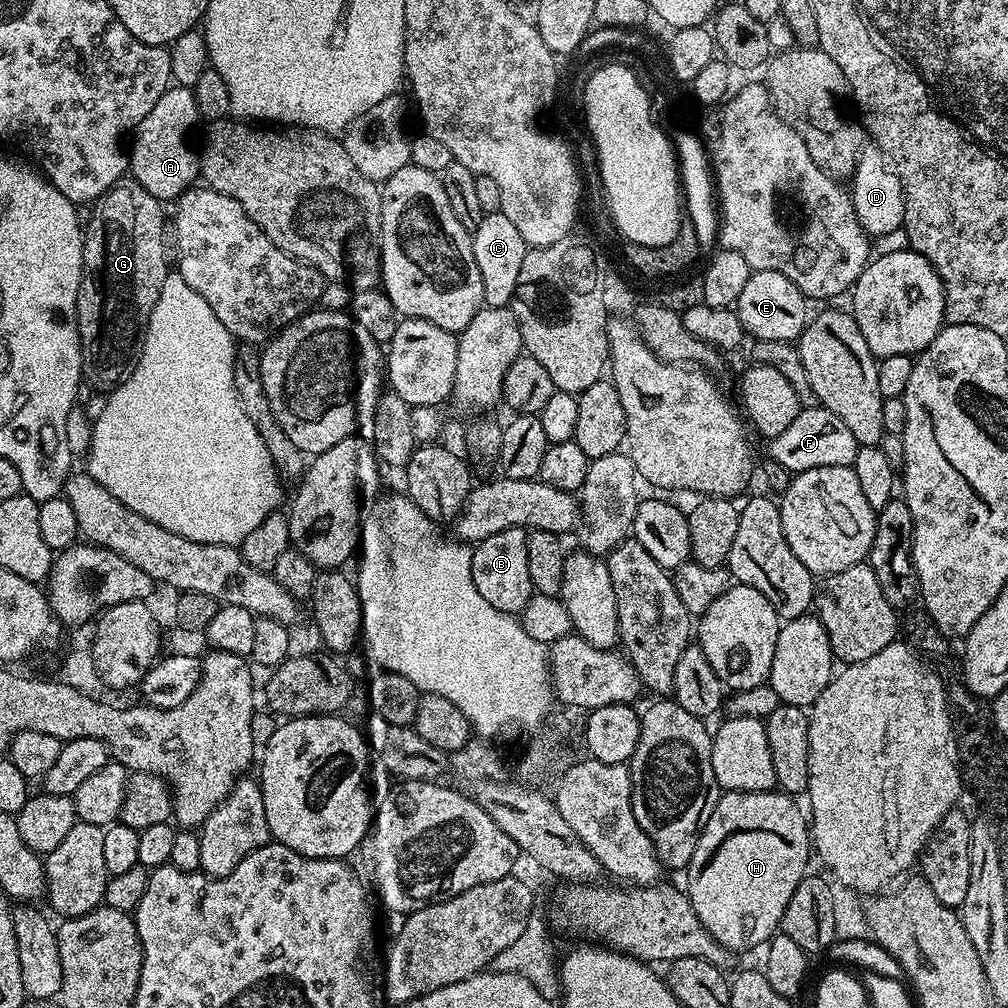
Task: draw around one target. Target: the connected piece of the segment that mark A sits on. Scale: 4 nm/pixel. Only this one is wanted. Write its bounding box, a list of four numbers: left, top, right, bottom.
[130,86,201,202]

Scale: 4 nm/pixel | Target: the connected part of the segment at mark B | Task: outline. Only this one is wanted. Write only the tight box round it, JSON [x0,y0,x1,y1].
[472,528,534,614]

